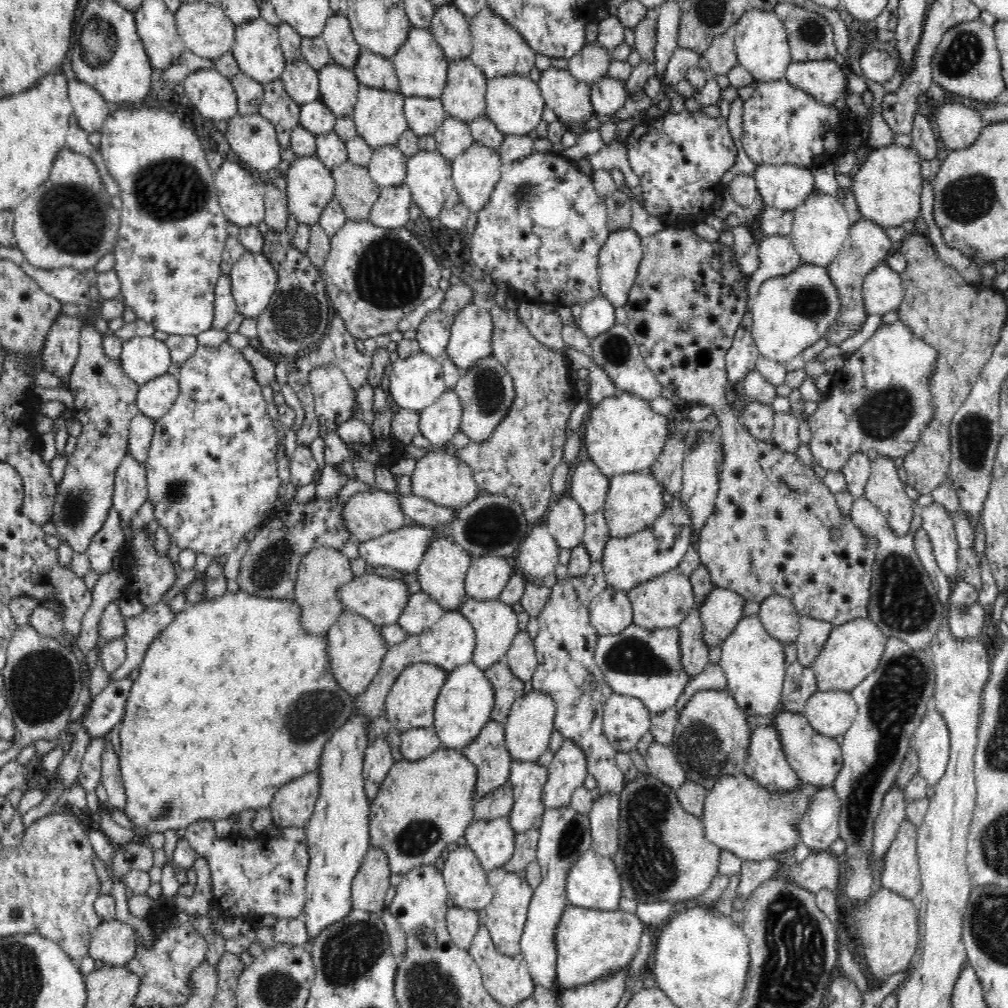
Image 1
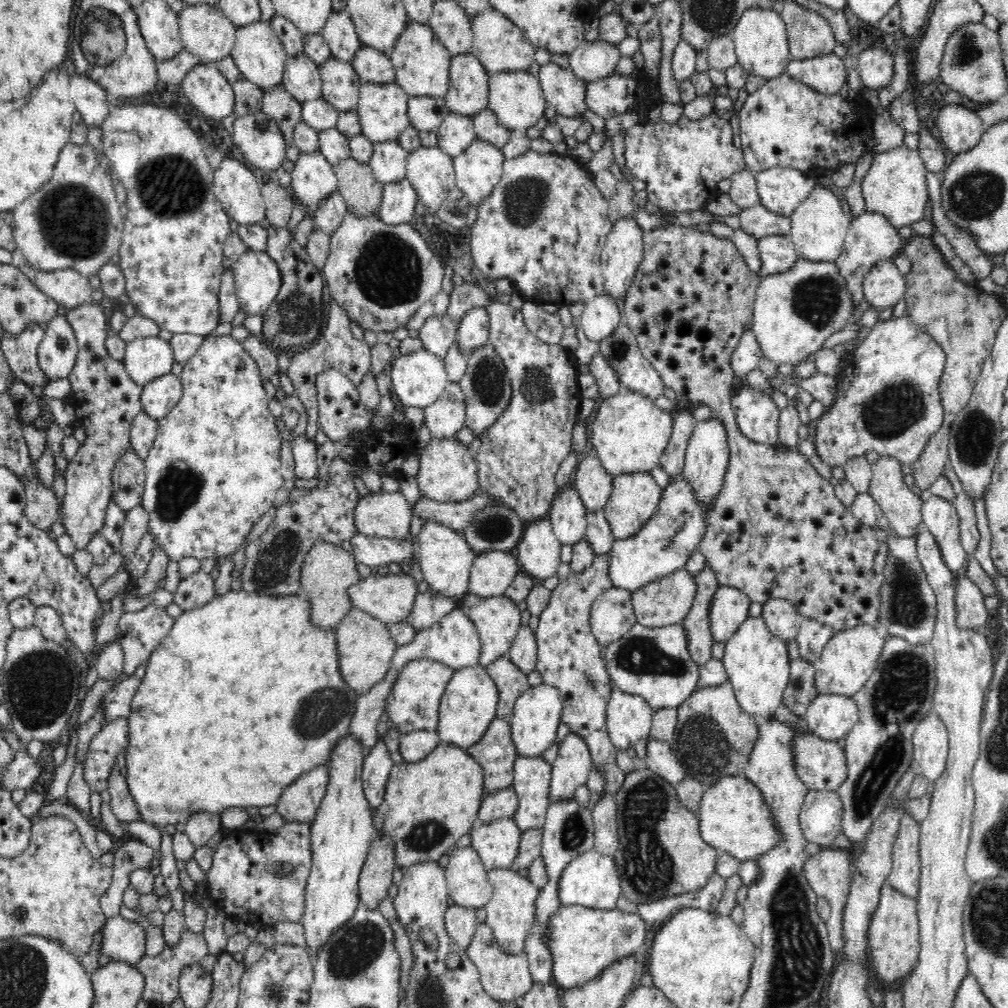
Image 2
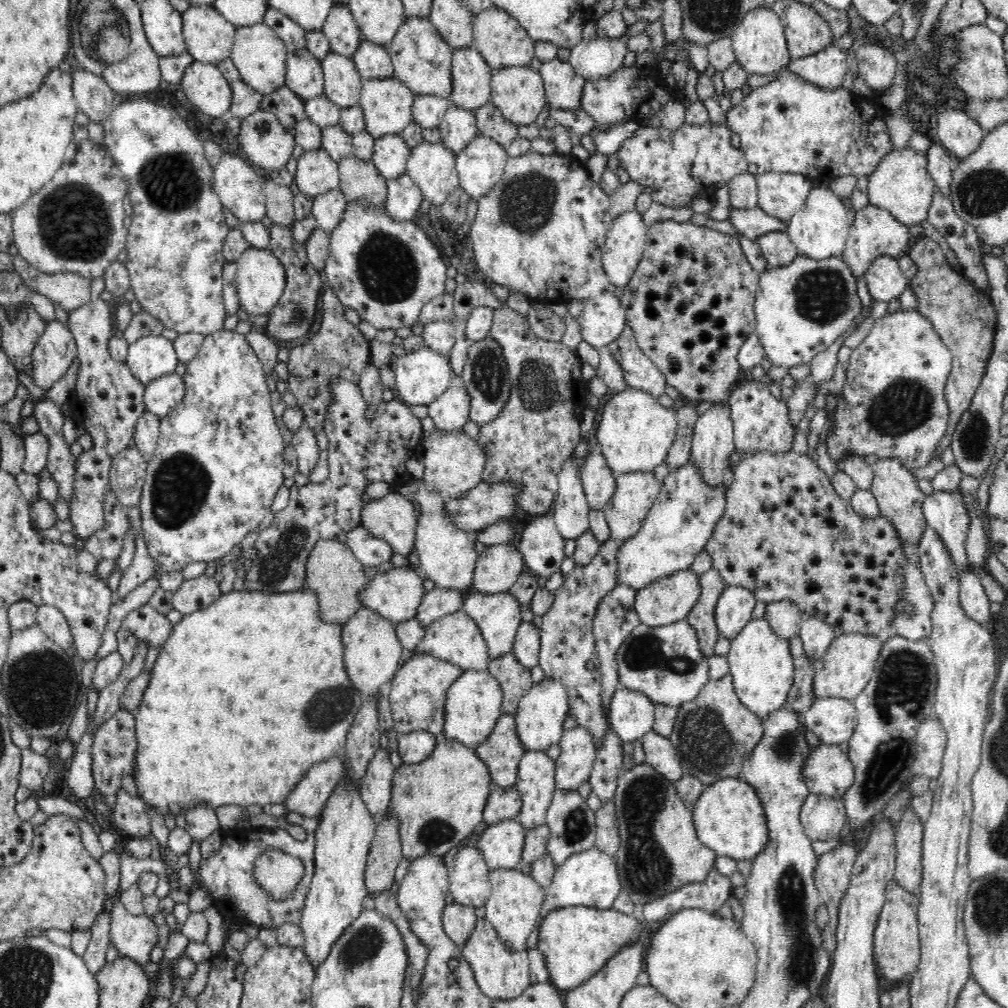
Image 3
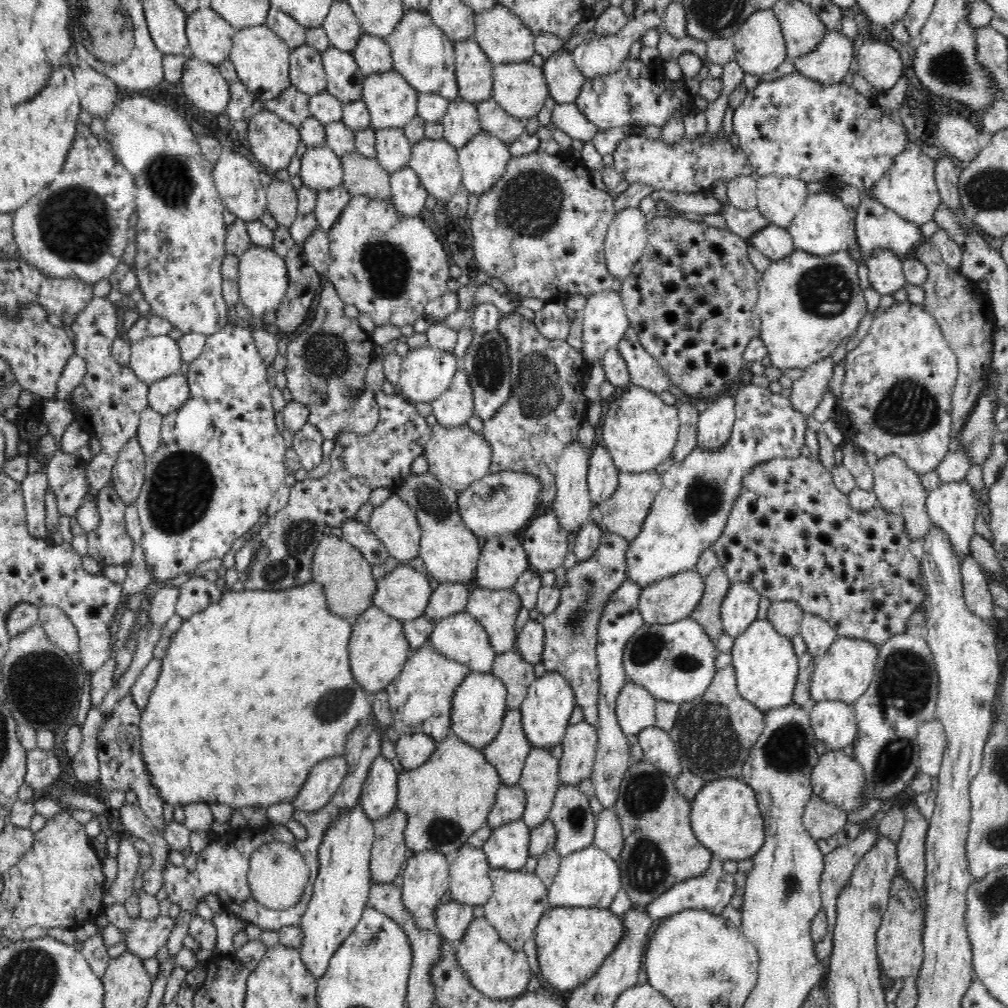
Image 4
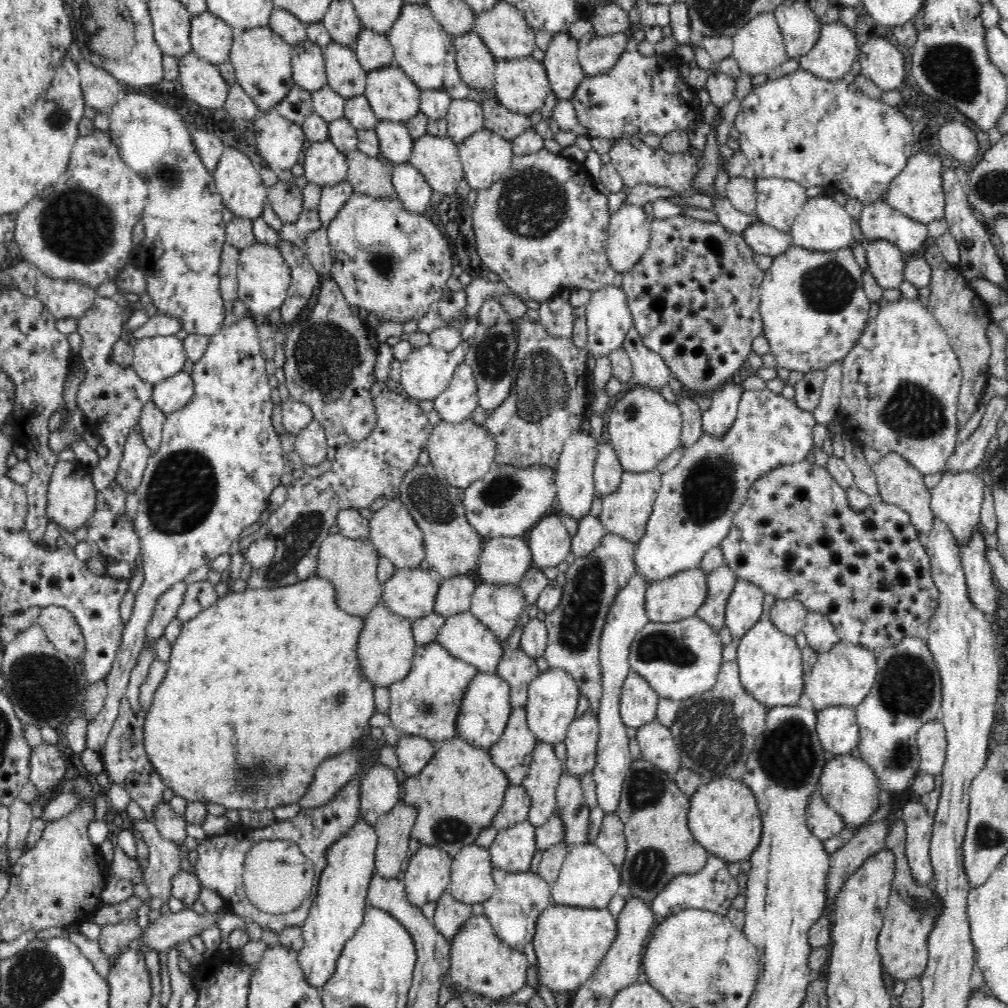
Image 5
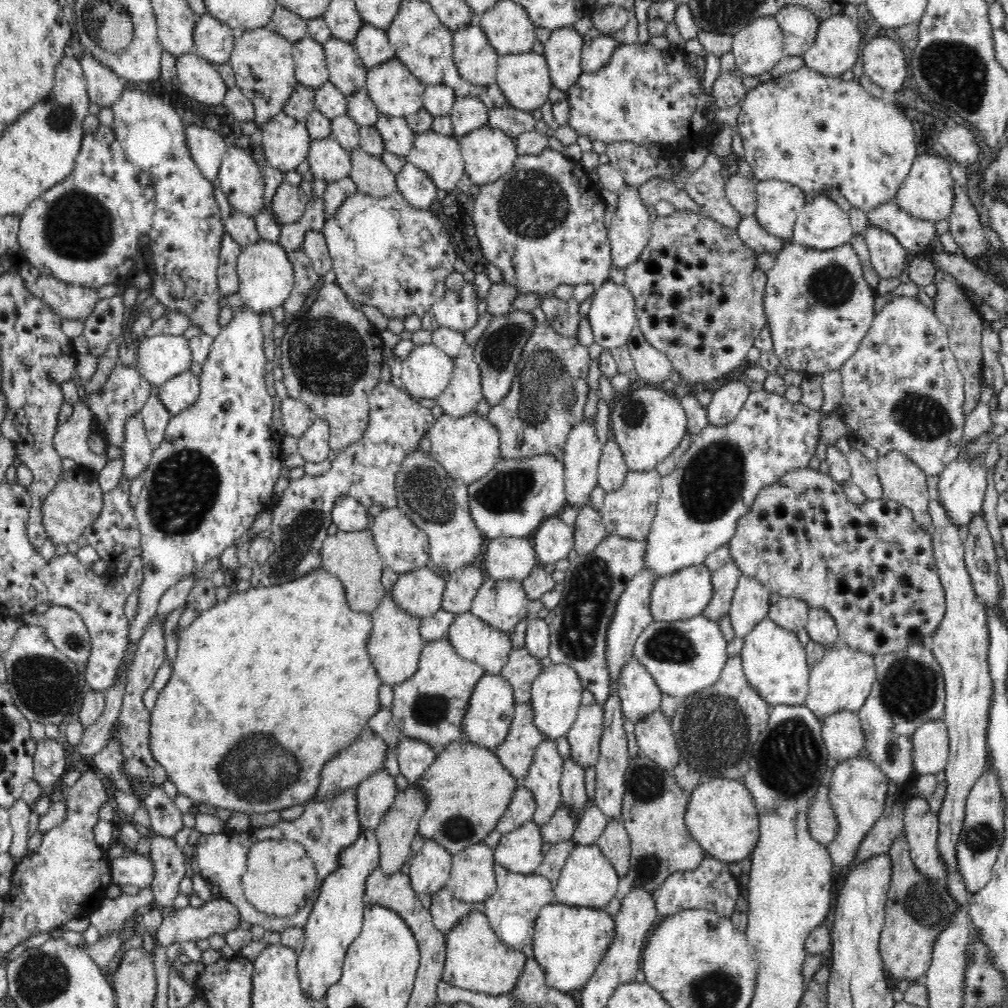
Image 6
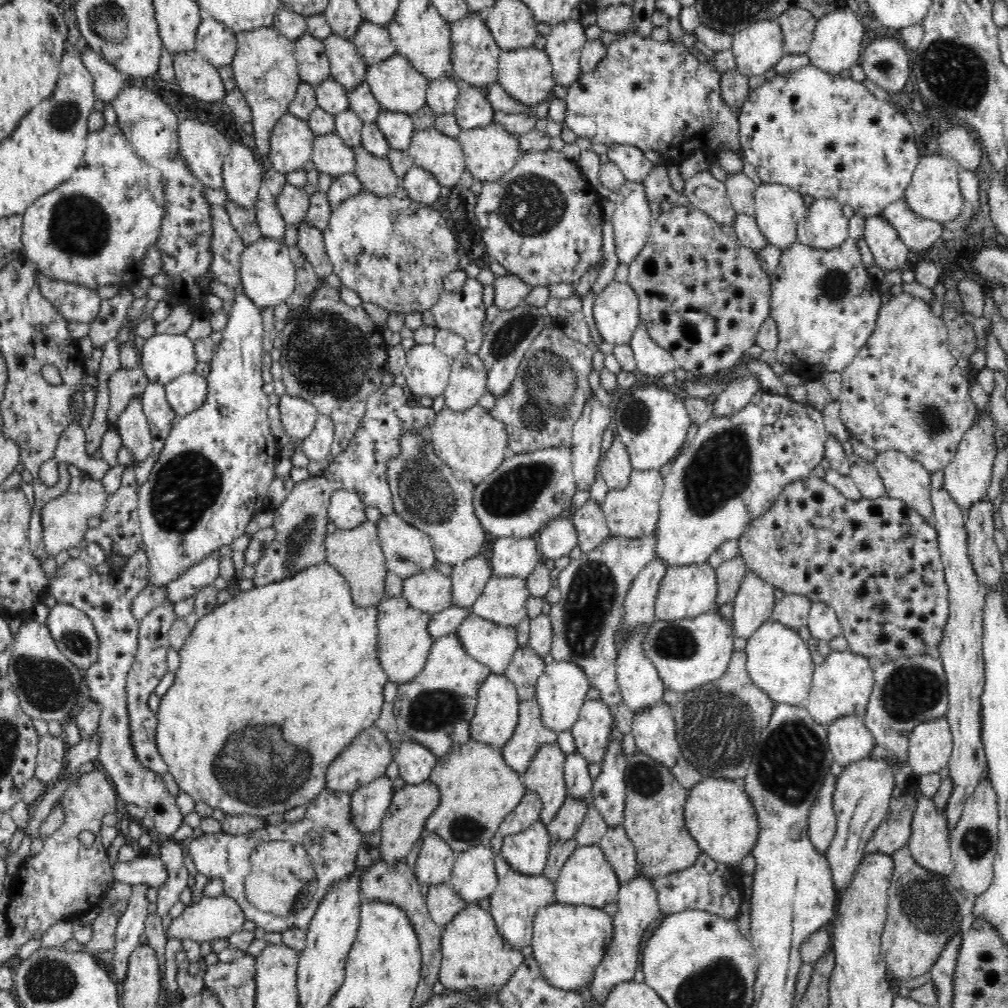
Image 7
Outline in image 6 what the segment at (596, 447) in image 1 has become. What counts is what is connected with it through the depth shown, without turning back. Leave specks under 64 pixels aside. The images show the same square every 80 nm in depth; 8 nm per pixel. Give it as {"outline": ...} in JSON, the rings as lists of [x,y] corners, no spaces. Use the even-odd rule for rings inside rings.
{"outline":[[[644,386],[633,389],[632,393],[618,400],[612,408],[612,434],[616,443],[620,445],[620,452],[624,453],[624,460],[630,471],[647,471],[655,469],[658,463],[672,454],[674,448],[686,434],[686,411],[674,395],[670,395],[664,389],[657,386]]]}

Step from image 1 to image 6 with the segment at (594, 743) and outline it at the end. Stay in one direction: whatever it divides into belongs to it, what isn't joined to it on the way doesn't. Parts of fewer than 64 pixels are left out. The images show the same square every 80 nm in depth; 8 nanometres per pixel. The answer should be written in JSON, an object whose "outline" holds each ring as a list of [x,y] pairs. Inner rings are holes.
{"outline":[[[609,535],[600,545],[588,556],[579,554],[572,560],[566,569],[566,578],[559,587],[561,599],[558,606],[549,610],[545,617],[545,622],[549,628],[549,656],[554,664],[566,664],[576,670],[584,690],[590,690],[594,695],[594,702],[603,706],[603,703],[610,696],[610,673],[608,673],[607,661],[607,641],[606,632],[608,624],[614,616],[616,604],[620,596],[624,593],[626,586],[643,570],[645,555],[647,550],[647,540],[631,540],[617,535]]]}

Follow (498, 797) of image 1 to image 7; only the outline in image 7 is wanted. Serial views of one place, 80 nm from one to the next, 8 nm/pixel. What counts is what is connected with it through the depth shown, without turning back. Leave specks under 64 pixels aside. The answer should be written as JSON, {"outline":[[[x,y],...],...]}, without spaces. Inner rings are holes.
{"outline":[[[527,790],[520,804],[500,822],[500,828],[497,830],[498,834],[505,837],[526,830],[529,826],[532,826],[534,822],[540,821],[541,810],[542,801],[540,797],[533,791]]]}

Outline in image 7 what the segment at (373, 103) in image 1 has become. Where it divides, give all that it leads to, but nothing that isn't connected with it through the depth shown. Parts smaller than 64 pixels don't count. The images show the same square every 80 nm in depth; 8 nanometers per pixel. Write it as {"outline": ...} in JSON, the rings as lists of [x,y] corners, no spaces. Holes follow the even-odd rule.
{"outline":[[[394,53],[391,58],[383,62],[368,67],[365,82],[371,87],[370,90],[380,104],[381,109],[411,116],[427,105],[426,94],[429,81],[420,75],[420,72],[413,68],[406,58],[398,53]]]}

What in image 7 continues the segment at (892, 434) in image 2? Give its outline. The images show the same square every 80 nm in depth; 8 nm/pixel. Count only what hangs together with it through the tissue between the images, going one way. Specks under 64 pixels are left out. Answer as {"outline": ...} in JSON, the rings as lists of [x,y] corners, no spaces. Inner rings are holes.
{"outline":[[[894,290],[891,292],[891,297],[888,302],[880,307],[874,332],[872,332],[866,344],[856,353],[856,356],[852,358],[852,362],[842,370],[841,377],[843,389],[841,397],[839,398],[839,417],[846,428],[846,435],[854,436],[854,438],[869,445],[870,448],[873,448],[878,453],[883,453],[888,449],[900,451],[912,460],[921,462],[921,465],[928,470],[930,474],[938,470],[943,470],[952,458],[956,456],[960,441],[976,419],[976,405],[968,393],[969,381],[966,376],[964,376],[964,373],[962,373],[962,369],[958,367],[956,359],[950,352],[945,323],[941,318],[934,316],[934,312],[932,312],[932,308],[930,307],[930,302],[926,302],[906,291]]]}

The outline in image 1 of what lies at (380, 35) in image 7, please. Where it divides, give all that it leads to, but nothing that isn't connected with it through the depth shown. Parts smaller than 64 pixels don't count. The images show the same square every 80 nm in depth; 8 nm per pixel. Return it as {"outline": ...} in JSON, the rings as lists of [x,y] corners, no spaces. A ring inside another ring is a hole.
{"outline":[[[362,51],[356,66],[352,69],[359,85],[398,92],[399,83],[395,67],[391,60],[386,60],[368,51]]]}

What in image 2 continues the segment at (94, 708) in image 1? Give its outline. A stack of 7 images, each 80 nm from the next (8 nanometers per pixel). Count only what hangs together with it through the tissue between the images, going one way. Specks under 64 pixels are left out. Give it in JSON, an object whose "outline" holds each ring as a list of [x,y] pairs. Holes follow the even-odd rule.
{"outline":[[[129,676],[113,685],[112,688],[104,694],[100,705],[104,707],[106,723],[118,717],[127,717],[128,714],[130,714],[132,698],[134,698],[140,682],[141,680],[137,677]]]}

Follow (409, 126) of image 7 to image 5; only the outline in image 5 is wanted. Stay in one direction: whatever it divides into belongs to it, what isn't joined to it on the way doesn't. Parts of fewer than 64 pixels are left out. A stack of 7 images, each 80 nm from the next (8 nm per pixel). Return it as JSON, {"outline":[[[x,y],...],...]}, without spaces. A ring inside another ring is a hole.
{"outline":[[[377,121],[375,126],[380,153],[389,160],[390,167],[408,163],[413,142],[405,123],[398,121]]]}

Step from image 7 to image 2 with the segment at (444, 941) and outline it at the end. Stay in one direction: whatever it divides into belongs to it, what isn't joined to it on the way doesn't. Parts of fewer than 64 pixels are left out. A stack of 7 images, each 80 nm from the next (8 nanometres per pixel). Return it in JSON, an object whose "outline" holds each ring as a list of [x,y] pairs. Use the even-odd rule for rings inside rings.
{"outline":[[[485,922],[477,924],[476,932],[465,951],[470,960],[477,966],[484,991],[501,1004],[522,998],[534,983],[526,953],[508,954],[504,952],[504,949],[496,943],[492,928]]]}

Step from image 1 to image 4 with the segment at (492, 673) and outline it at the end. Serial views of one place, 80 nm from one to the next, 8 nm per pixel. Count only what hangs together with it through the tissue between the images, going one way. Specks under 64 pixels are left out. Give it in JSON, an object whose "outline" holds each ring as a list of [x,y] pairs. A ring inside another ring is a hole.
{"outline":[[[508,651],[497,656],[492,664],[492,674],[506,686],[506,708],[519,709],[527,695],[527,688],[534,681],[534,664],[526,661],[519,653]]]}

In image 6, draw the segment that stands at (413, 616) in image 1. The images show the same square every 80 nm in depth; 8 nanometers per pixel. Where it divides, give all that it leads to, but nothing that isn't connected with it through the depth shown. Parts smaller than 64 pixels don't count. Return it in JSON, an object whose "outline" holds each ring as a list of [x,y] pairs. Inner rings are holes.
{"outline":[[[479,561],[450,573],[440,608],[456,614],[468,613],[474,596],[483,584],[484,574]]]}

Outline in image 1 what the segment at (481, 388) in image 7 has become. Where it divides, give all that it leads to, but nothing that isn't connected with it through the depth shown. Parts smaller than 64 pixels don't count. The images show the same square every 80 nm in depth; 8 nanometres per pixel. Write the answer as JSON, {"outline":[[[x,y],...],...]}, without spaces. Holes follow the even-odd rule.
{"outline":[[[446,389],[436,402],[419,412],[420,433],[426,437],[432,447],[439,447],[450,443],[456,432],[460,431],[460,420],[462,418],[462,405],[460,404],[455,389]]]}

